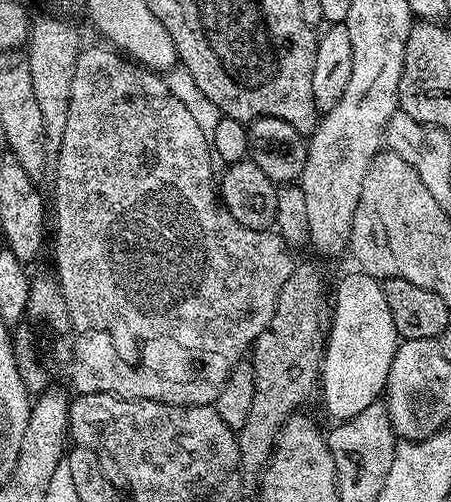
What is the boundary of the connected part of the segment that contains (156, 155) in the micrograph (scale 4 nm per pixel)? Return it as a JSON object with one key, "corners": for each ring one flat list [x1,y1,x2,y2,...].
{"corners":[[98,43,99,45,91,45,80,48,79,58,77,59,77,71,73,74,73,95,69,95,69,120,65,126,65,139,61,141,61,151,54,158,53,173,55,169,55,205,53,201,53,225,55,221,55,269,57,280,65,295,65,301,69,307,69,319,71,320,71,331,75,339,75,351,73,354,73,368,70,370,71,381,75,384,74,392,81,393,108,393,114,397,124,397,126,401,160,401,166,405,210,405,214,406,217,395,221,395,221,387,229,379,229,375,233,371,233,367,238,361,244,360,243,353,252,348,255,340,261,335,261,331,265,331,265,327,269,327,269,319,273,319,273,311,277,307,277,299,281,295,281,287,285,287,285,279,289,279,293,268,293,260,291,261,292,250,279,238,278,232,264,231,262,229,250,229,241,223,237,223,237,219,233,219,233,215,229,215,226,206,221,200,220,190,217,188,217,173,215,177,215,169,211,166,213,162,213,150,211,142,201,131,201,127,197,127,197,123,193,119,193,114,189,112,185,103,181,103,181,99,177,99,177,95,173,95,173,91,169,91,166,80,158,72,152,71,130,59,124,54,116,51,114,48,108,47,106,44]]}

